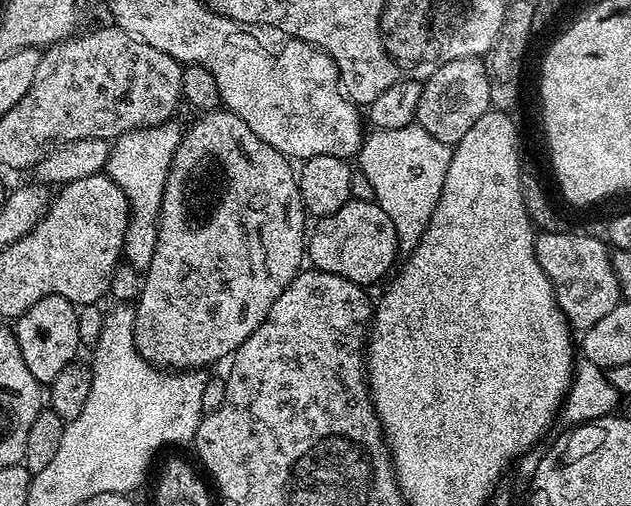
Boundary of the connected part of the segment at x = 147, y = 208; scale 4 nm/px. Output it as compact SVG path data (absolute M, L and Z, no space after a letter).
M177 120L159 126L144 126L140 130L130 130L113 143L110 159L104 169L130 201L130 219L126 229L126 244L122 248L122 258L127 265L140 272L145 272L150 267L152 255L156 253L158 213L162 207L164 184L168 180L176 148L180 148L183 133L183 123Z

